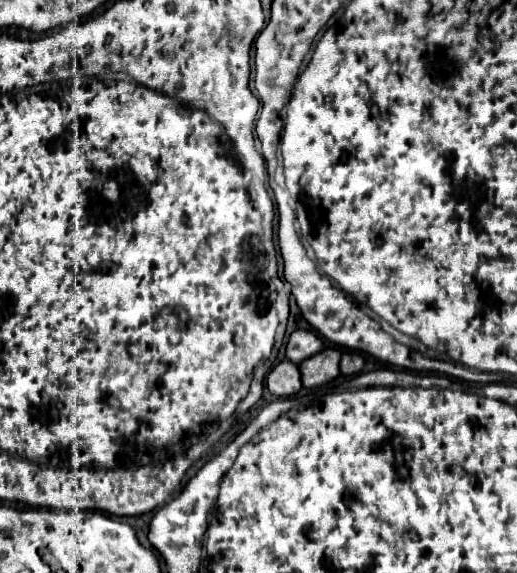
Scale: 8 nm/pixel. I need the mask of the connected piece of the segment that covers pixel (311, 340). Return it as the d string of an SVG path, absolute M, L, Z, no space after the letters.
M295 330L287 340L287 358L293 364L299 364L305 358L311 358L313 354L323 350L321 338L311 330Z

